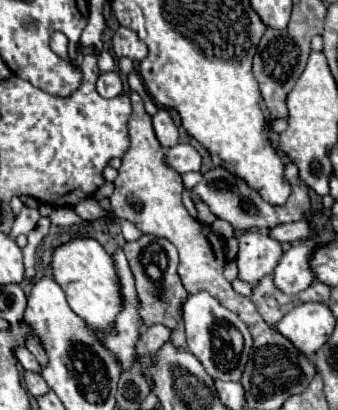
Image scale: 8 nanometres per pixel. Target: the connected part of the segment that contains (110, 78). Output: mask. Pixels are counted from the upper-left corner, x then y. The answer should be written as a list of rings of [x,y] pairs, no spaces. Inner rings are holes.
[[[110,71],[110,73],[100,73],[98,77],[98,83],[96,83],[96,89],[102,97],[110,99],[110,97],[116,97],[122,93],[122,79],[116,71]]]

